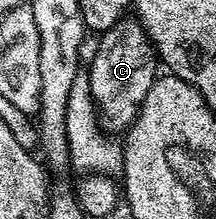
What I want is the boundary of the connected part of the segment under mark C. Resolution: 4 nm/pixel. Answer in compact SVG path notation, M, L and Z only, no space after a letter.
M137 18L121 19L112 29L101 32L98 48L94 51L94 60L90 63L90 98L94 100L99 120L107 128L133 127L142 102L148 97L154 80L160 74L158 52L154 50L146 31Z

